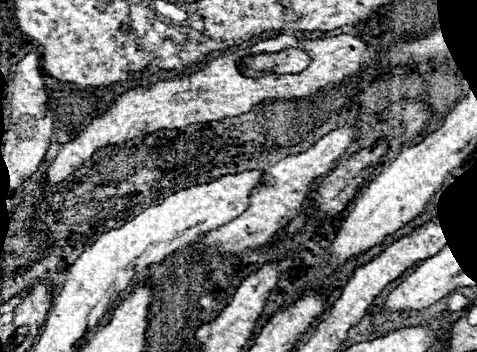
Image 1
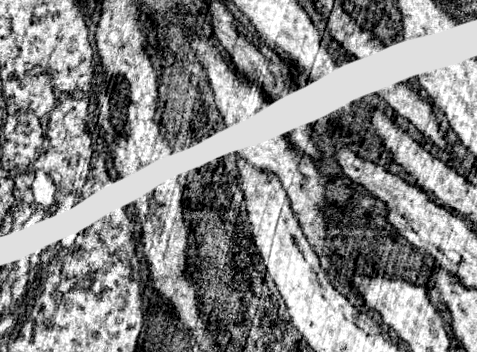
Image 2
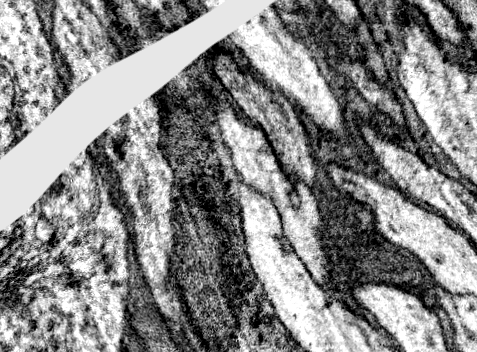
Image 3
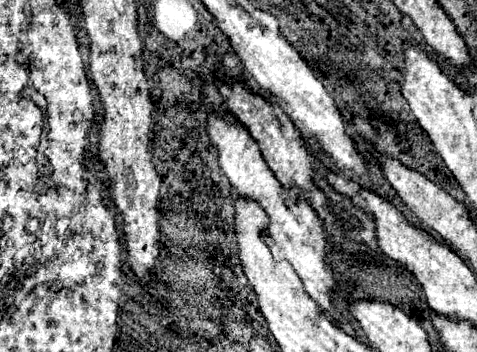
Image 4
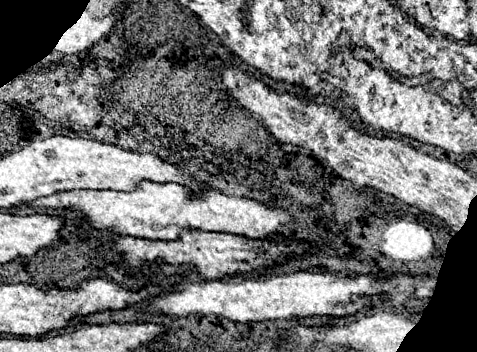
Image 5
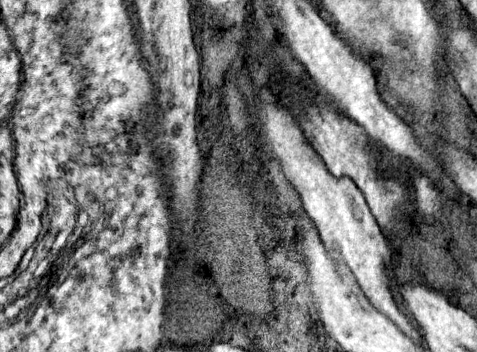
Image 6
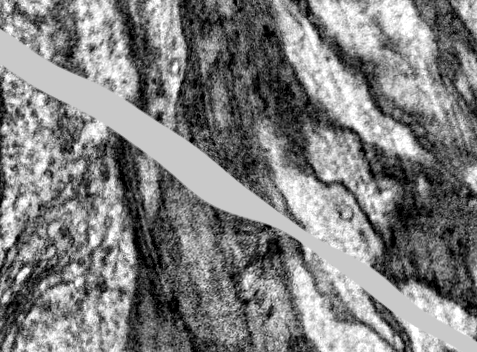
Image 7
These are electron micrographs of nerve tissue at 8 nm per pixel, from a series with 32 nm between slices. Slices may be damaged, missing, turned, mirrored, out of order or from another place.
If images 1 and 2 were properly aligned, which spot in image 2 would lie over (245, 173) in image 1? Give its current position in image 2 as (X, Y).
(236, 166)

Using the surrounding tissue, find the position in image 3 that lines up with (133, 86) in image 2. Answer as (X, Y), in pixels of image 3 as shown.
(134, 120)

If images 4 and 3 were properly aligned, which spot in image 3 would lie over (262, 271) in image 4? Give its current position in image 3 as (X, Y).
(272, 266)

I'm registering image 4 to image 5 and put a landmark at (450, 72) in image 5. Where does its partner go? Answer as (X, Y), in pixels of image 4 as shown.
(12, 72)

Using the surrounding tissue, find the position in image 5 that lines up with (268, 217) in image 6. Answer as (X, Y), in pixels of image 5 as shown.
(193, 151)

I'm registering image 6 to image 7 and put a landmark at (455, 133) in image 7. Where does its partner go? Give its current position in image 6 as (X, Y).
(455, 134)

